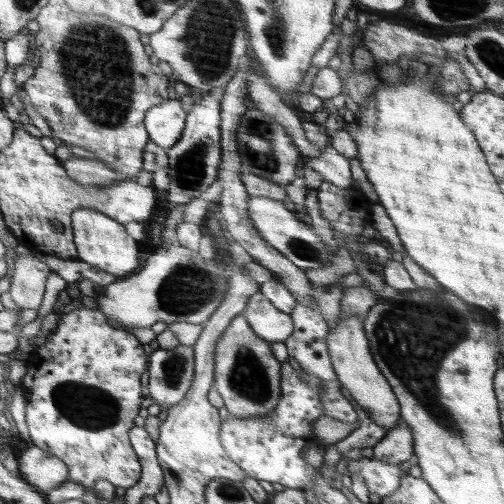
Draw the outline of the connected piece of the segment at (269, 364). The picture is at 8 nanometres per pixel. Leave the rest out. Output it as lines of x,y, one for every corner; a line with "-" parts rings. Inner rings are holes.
243,315
232,320
230,328
222,334
222,340
216,346
216,388
225,398
226,413
239,418
270,414
277,408
280,398
280,362
272,356
270,344
252,331
251,324

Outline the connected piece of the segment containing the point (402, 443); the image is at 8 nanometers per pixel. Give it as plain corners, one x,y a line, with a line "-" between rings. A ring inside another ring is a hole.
401,417
395,428
386,432
383,439
372,447
373,456
378,460
387,460
388,464
401,464
414,455
413,442
411,428

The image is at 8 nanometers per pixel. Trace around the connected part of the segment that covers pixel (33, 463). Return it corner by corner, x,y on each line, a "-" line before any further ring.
37,445
27,447
21,454
21,476
43,493
67,483
70,471
67,462

